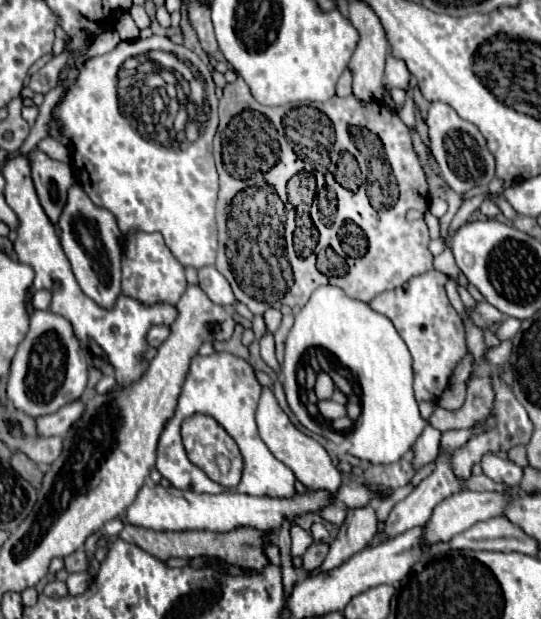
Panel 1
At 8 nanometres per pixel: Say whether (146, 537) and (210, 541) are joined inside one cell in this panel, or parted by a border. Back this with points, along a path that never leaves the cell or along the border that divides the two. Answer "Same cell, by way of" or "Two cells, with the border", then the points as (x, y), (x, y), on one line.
Same cell, by way of (178, 547)

